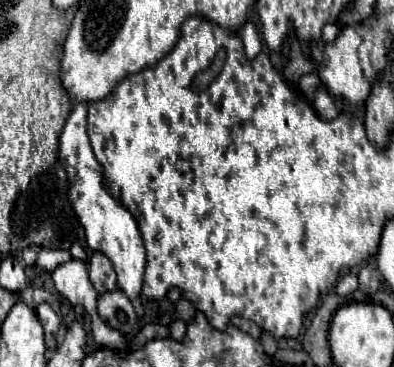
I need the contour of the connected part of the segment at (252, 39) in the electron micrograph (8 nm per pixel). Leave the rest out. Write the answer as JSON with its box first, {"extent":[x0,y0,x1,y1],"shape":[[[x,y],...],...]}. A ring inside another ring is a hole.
{"extent":[241,21,261,61],"shape":[[[245,21],[245,25],[241,27],[241,37],[243,37],[243,43],[245,43],[245,55],[247,55],[249,61],[253,61],[261,51],[261,39],[257,35],[253,21]]]}

